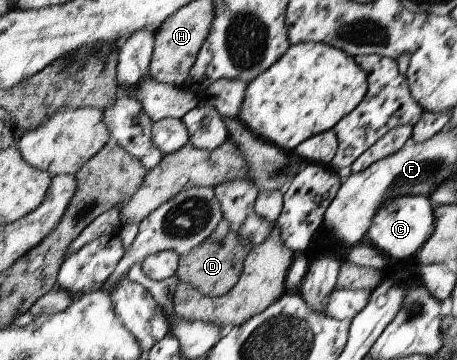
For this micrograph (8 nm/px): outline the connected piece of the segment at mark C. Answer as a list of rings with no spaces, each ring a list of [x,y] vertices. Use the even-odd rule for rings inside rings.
[[[428,196],[394,198],[390,204],[380,208],[372,218],[372,226],[366,232],[366,241],[384,254],[391,263],[400,260],[413,261],[416,252],[434,232],[434,209],[433,202]]]

